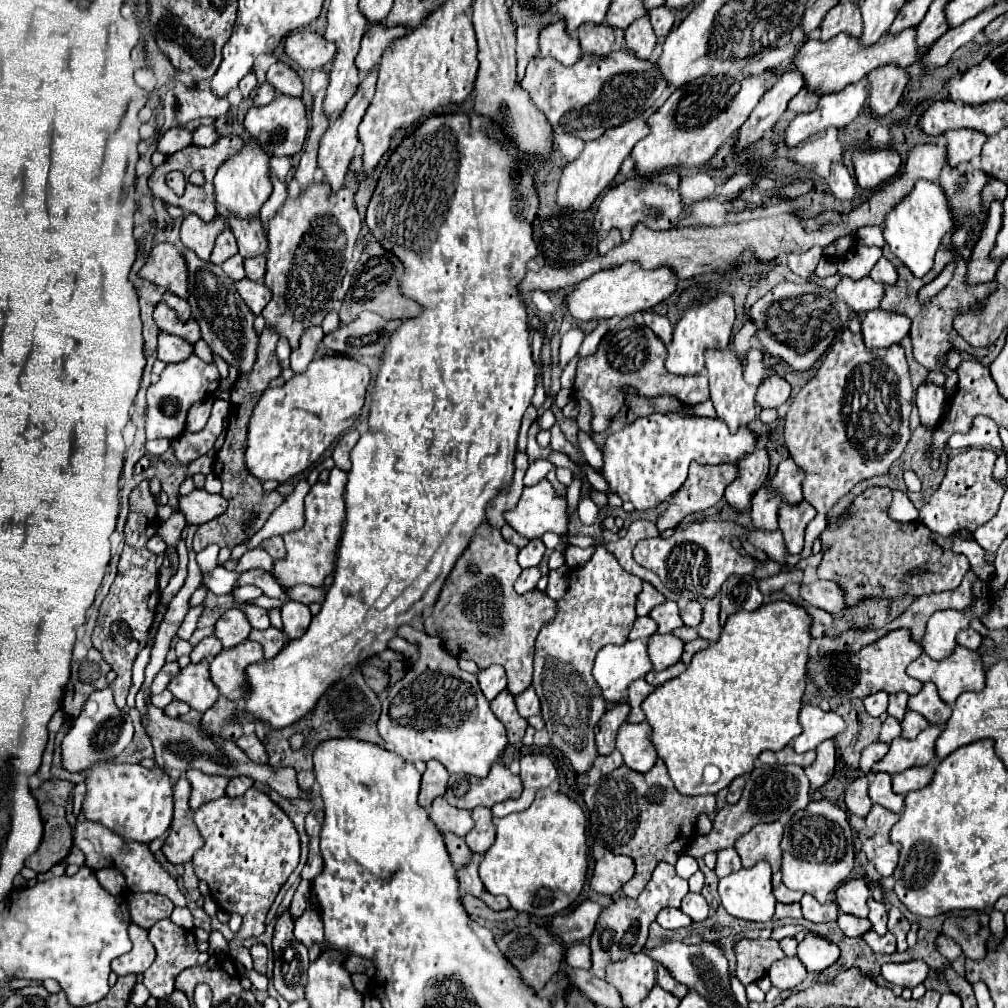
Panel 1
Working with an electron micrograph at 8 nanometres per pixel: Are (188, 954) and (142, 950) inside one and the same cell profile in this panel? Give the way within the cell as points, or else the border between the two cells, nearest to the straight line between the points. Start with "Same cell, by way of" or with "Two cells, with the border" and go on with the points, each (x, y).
Two cells, with the border (143, 974), (151, 967), (151, 964), (153, 964), (154, 959), (156, 958), (155, 946), (153, 946), (152, 942), (149, 940), (148, 929)

